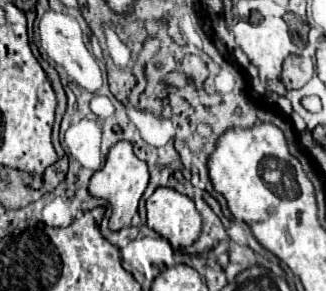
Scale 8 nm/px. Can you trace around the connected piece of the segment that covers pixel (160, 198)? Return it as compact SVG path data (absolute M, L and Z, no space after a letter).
M157 188L147 200L147 226L179 250L199 238L201 214L191 198L173 188Z

